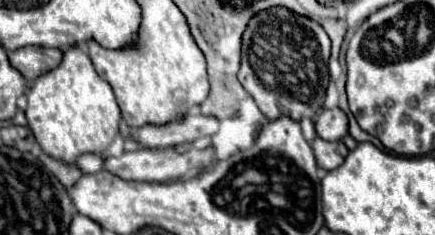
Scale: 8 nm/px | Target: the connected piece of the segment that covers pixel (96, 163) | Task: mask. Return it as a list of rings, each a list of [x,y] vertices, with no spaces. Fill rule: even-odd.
[[[94,154],[83,155],[78,159],[76,166],[83,173],[96,173],[103,167],[103,158]]]

